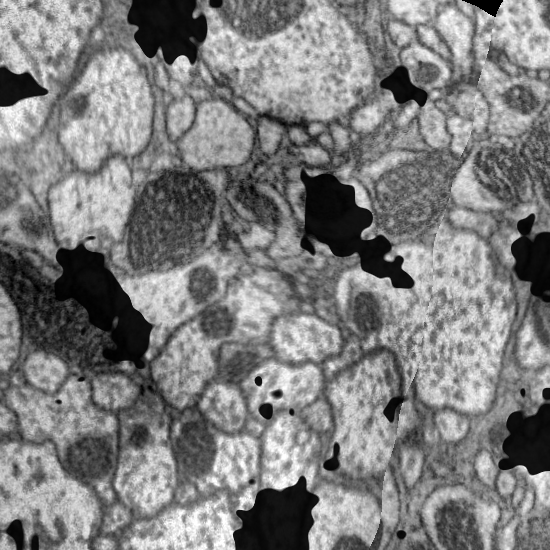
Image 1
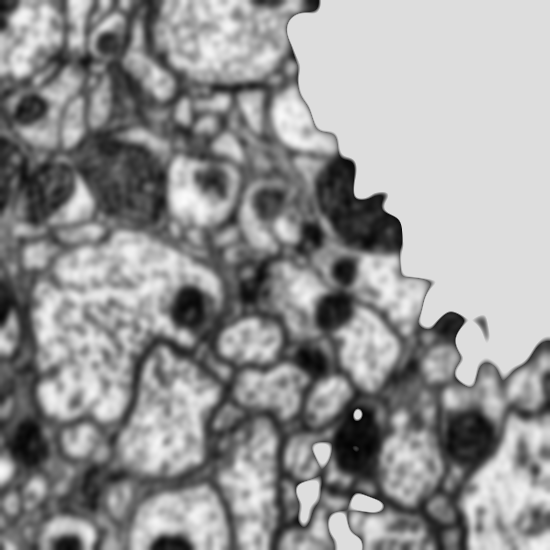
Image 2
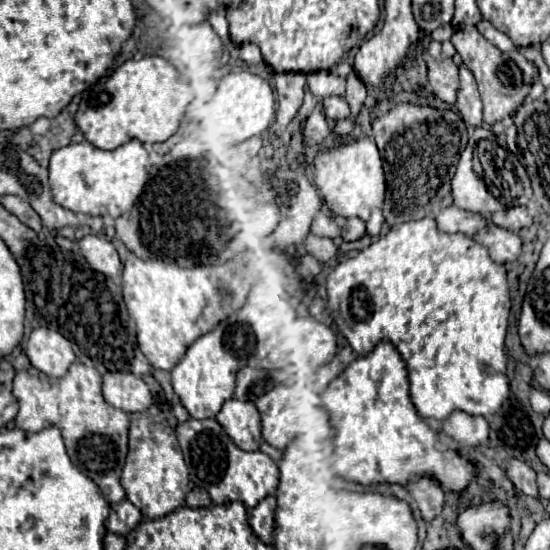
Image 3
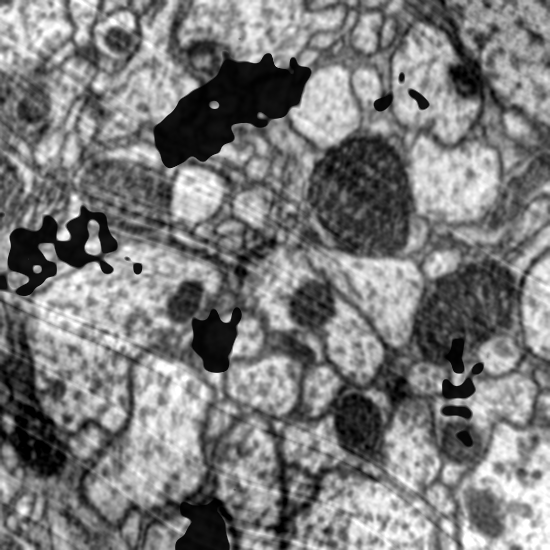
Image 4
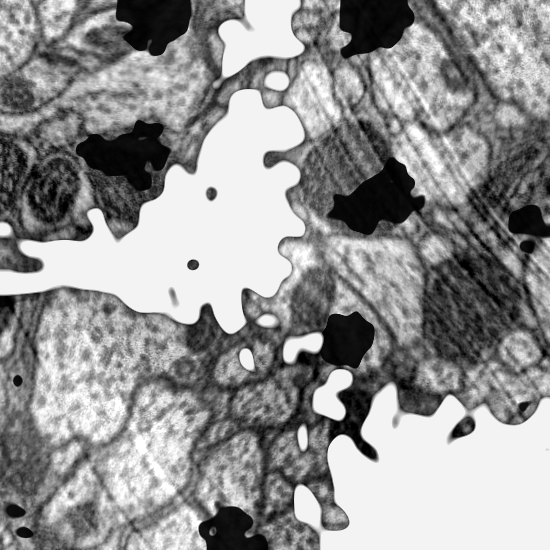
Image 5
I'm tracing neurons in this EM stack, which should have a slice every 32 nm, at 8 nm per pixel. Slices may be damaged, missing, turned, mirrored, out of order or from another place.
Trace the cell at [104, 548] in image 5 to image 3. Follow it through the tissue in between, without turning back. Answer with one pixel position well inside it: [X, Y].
[427, 492]

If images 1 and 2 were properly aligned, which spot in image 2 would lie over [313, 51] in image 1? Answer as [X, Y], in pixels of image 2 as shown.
[203, 10]

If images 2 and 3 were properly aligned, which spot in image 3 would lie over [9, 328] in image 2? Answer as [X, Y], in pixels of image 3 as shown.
[527, 326]

